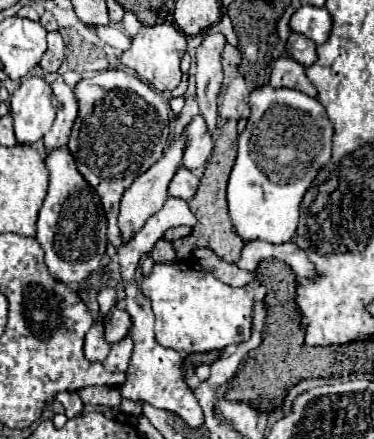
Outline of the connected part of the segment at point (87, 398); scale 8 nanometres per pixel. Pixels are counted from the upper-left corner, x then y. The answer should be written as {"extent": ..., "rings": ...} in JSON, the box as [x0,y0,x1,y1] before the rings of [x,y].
{"extent":[79,386,121,415],"rings":[[[92,386],[85,387],[79,391],[79,397],[85,405],[105,405],[109,407],[115,415],[121,413],[121,395],[119,395],[119,387]]]}

